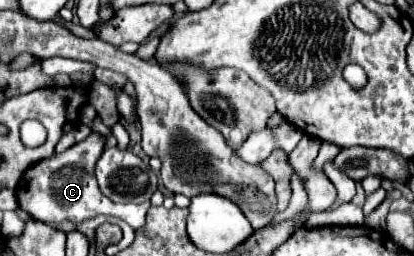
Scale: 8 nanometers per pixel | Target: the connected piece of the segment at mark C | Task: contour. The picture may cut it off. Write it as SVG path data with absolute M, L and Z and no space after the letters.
M88 135L84 141L72 145L64 153L32 163L24 171L16 187L18 207L26 211L32 219L42 221L42 223L70 221L70 223L80 225L82 221L94 219L98 215L112 215L112 217L126 221L132 229L140 229L144 225L150 201L136 203L136 205L122 205L102 195L102 191L98 189L96 177L94 177L94 163L100 157L102 149L104 149L104 137Z

